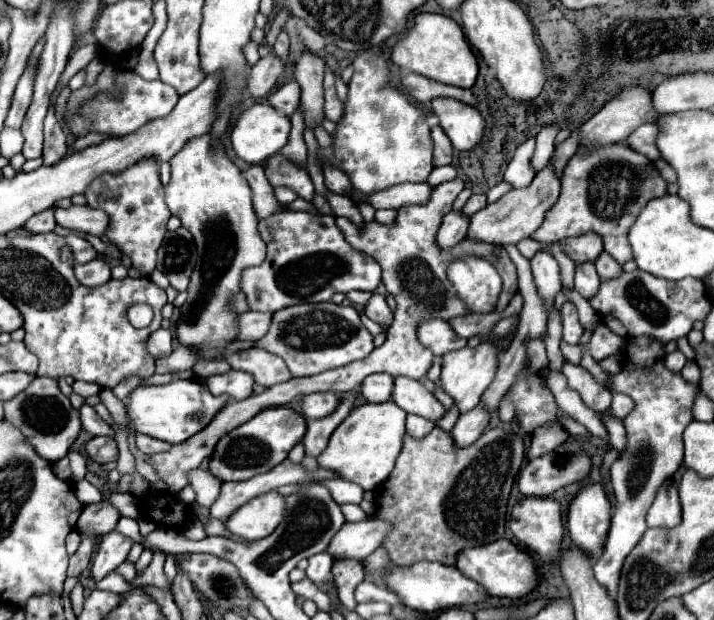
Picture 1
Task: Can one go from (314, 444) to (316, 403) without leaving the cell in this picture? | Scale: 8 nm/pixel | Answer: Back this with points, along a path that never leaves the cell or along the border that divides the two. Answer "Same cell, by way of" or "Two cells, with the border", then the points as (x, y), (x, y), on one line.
Two cells, with the border (306, 419), (319, 419), (324, 418), (325, 416), (329, 416), (329, 414), (332, 414), (339, 407), (339, 396)

